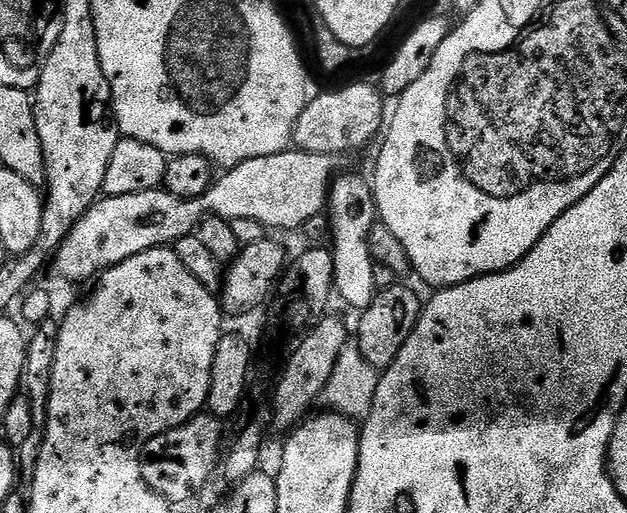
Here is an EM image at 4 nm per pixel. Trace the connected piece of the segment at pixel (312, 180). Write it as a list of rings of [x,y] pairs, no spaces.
[[[289,150],[270,154],[266,158],[250,158],[238,166],[227,169],[224,176],[215,181],[207,194],[198,200],[183,200],[167,190],[139,192],[138,194],[122,194],[121,196],[104,196],[97,199],[80,220],[69,230],[68,236],[56,249],[54,263],[56,268],[68,280],[88,280],[99,277],[100,273],[116,264],[126,262],[126,258],[134,258],[134,254],[142,254],[151,248],[162,248],[175,245],[183,236],[193,235],[199,229],[200,221],[206,214],[220,216],[229,222],[238,218],[246,218],[264,225],[265,229],[300,228],[307,220],[325,211],[328,202],[328,190],[337,175],[335,155],[323,156],[313,152]]]

